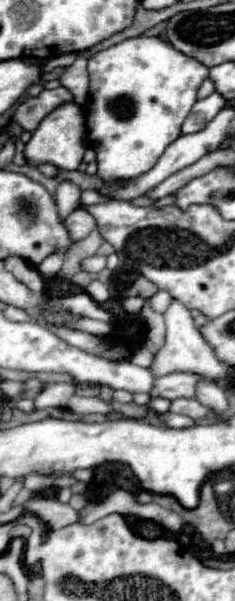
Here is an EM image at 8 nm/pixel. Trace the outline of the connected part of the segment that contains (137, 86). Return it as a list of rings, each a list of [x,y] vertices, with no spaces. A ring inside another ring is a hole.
[[[157,36],[129,38],[89,58],[91,88],[87,96],[87,128],[89,144],[97,154],[97,176],[105,182],[117,178],[133,178],[145,174],[155,166],[163,150],[181,136],[181,124],[187,118],[191,106],[197,102],[197,88],[209,76],[209,68],[199,60],[185,56],[171,44]]]

